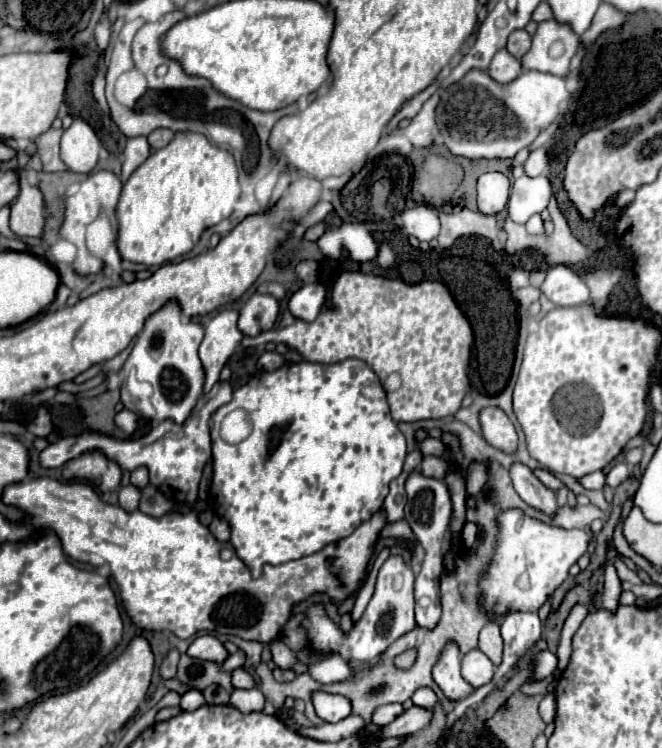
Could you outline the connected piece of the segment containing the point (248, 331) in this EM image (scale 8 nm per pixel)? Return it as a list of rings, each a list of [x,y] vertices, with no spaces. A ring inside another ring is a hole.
[[[254,293],[240,311],[238,327],[244,335],[256,337],[260,331],[272,329],[276,317],[278,317],[278,301],[272,295]]]

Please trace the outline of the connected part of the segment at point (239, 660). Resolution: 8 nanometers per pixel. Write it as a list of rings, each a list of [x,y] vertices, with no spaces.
[[[238,650],[233,655],[230,655],[222,664],[222,671],[231,672],[234,669],[243,666],[245,663],[245,654]]]

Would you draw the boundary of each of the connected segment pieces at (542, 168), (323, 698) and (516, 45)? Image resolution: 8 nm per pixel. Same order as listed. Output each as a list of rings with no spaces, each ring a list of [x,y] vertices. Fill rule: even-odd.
[[[538,149],[524,163],[524,173],[528,177],[538,177],[538,175],[544,175],[546,171],[548,171],[548,155],[544,149]]]
[[[316,691],[312,695],[312,701],[316,707],[316,715],[326,723],[336,723],[350,715],[350,703],[342,695],[330,695],[324,691]]]
[[[520,29],[520,31],[514,31],[510,37],[508,37],[508,45],[506,45],[506,49],[508,49],[508,53],[512,55],[512,57],[516,57],[518,61],[522,61],[522,57],[528,53],[528,49],[530,49],[530,35],[524,31],[524,29]]]

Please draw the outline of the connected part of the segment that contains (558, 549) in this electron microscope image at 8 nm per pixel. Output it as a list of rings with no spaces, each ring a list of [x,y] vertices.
[[[508,509],[500,515],[500,537],[494,561],[482,581],[482,601],[488,613],[500,603],[506,611],[538,611],[552,591],[568,577],[570,565],[586,553],[592,533],[584,529],[556,529],[526,517],[518,509]]]

